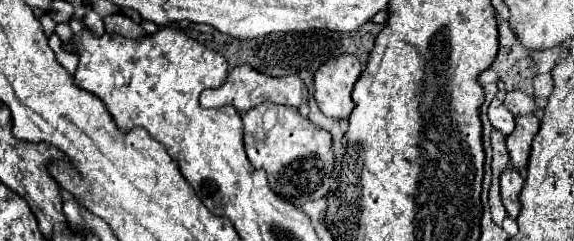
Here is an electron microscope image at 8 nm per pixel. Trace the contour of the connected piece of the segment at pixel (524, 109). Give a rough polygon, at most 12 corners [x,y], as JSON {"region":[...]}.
{"region":[[507,92],[505,106],[513,116],[533,114],[535,100],[525,92]]}

